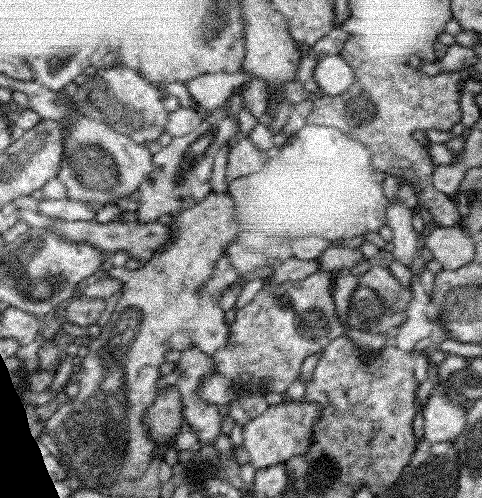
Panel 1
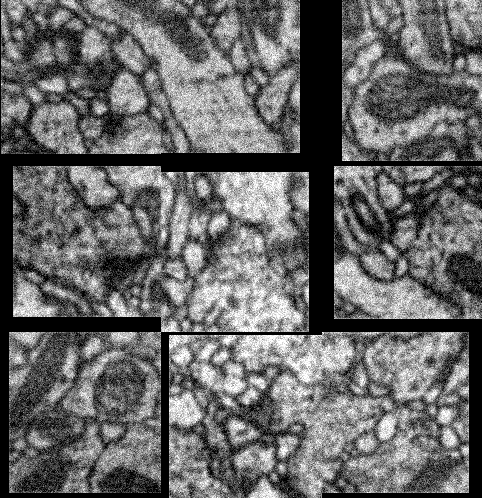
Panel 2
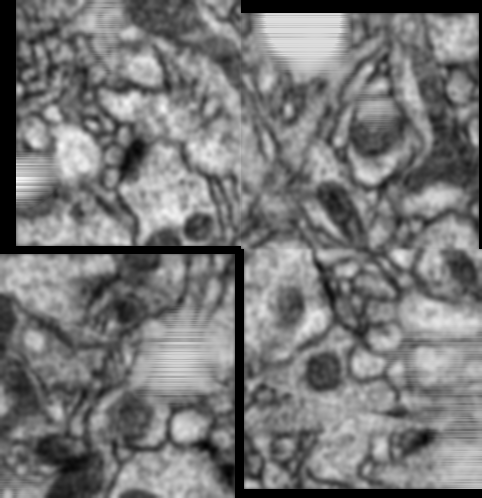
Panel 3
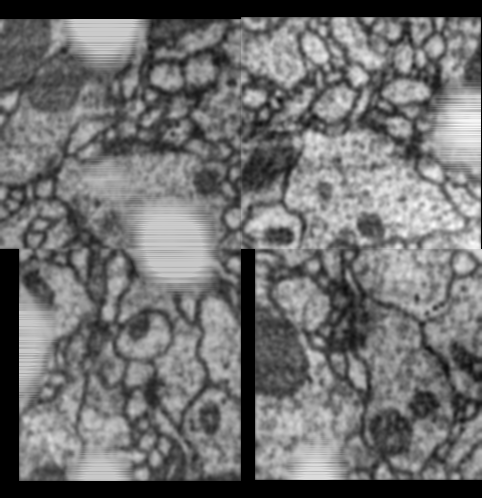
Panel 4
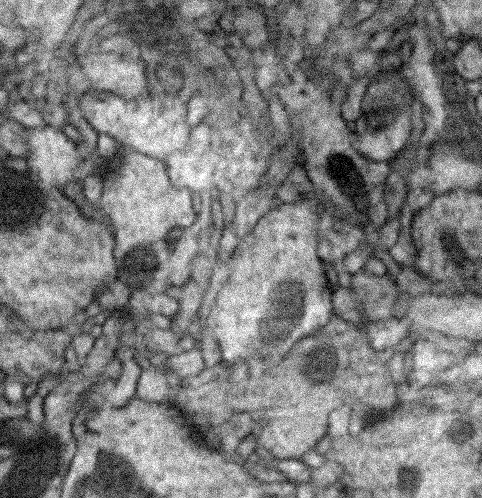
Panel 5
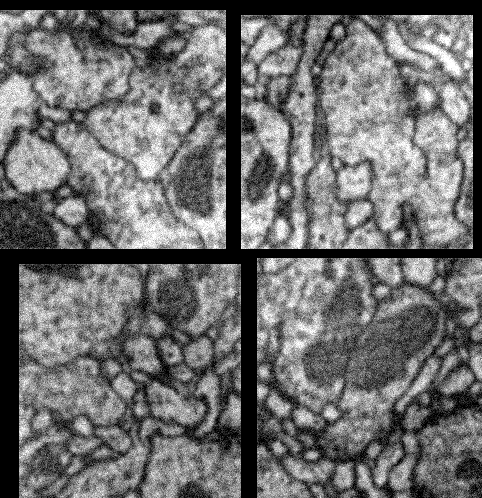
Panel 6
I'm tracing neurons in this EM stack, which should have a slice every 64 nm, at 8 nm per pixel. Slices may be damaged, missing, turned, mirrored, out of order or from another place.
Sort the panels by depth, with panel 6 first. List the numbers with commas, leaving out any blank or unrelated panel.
6, 4, 5, 3, 1, 2

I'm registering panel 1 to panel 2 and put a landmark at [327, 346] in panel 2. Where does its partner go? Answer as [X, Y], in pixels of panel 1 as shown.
[327, 84]

